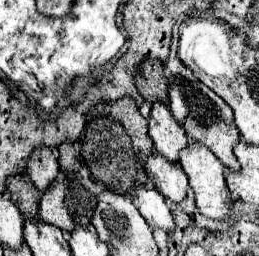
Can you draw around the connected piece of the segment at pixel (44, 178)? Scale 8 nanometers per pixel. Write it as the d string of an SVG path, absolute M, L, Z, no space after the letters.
M37 148L33 156L29 158L25 172L39 192L49 190L49 186L53 184L53 180L59 174L59 162L57 162L55 152L49 148Z

